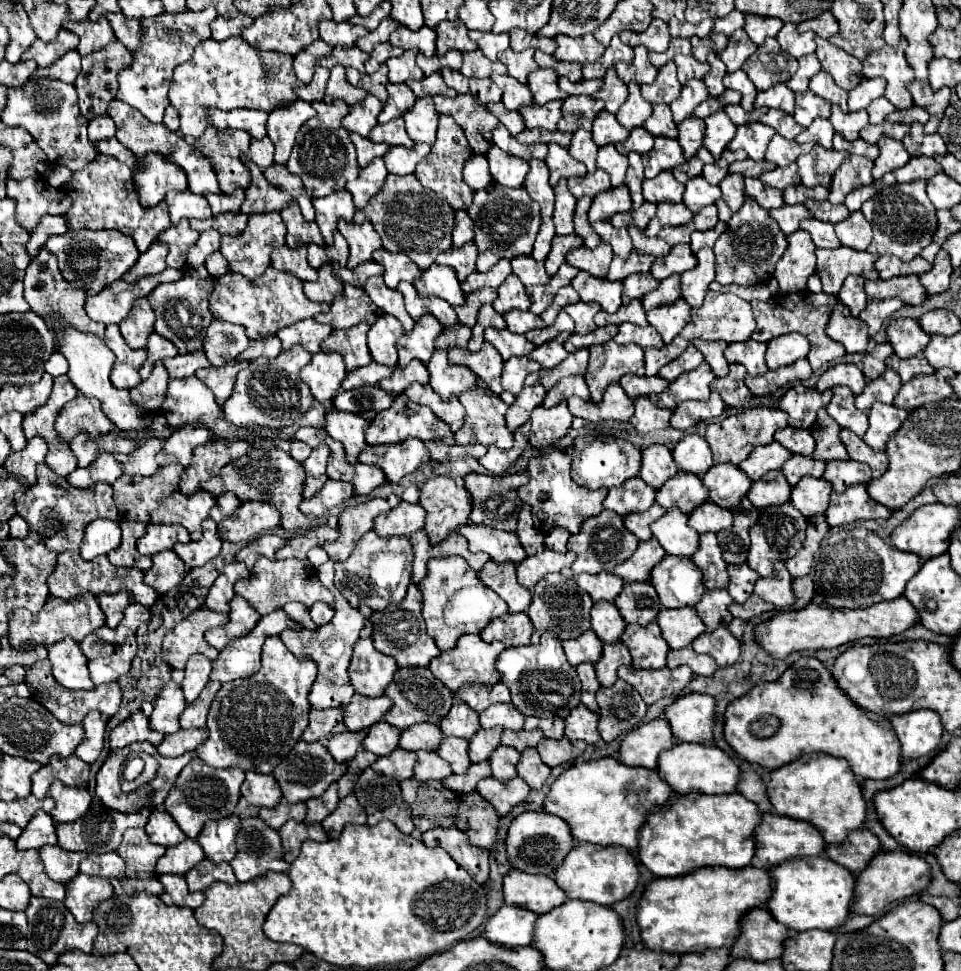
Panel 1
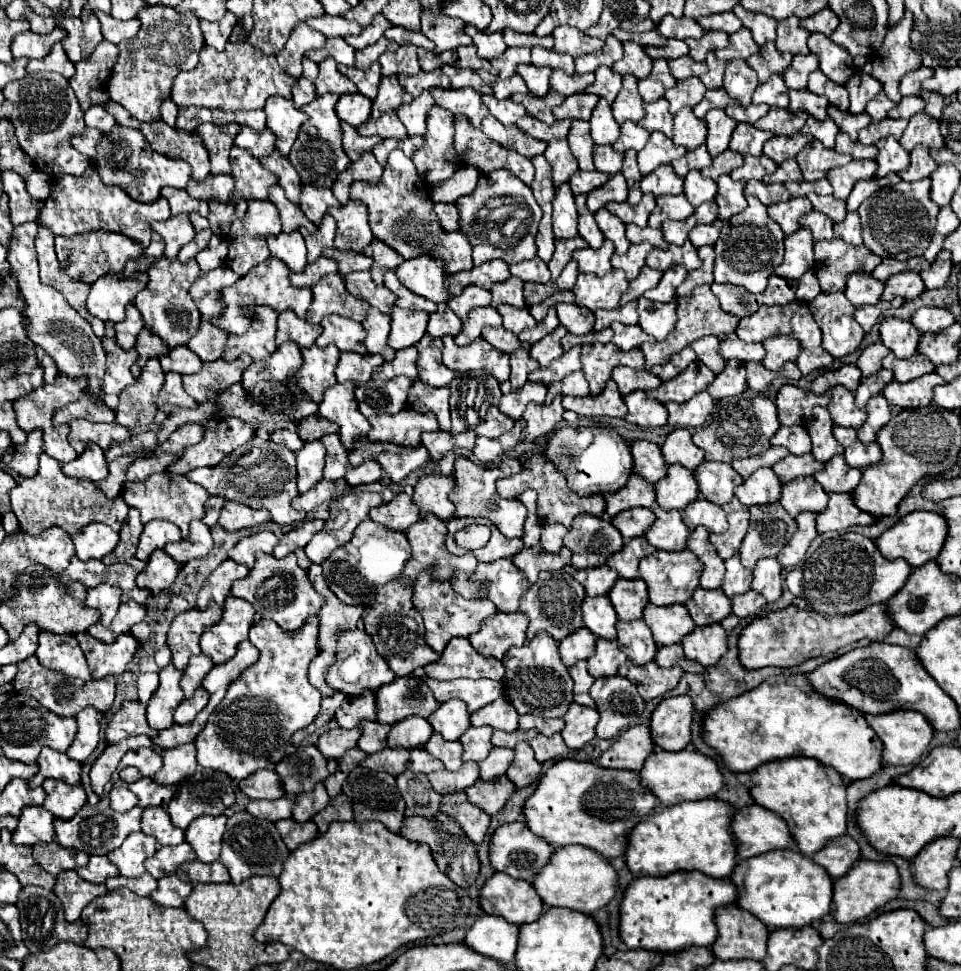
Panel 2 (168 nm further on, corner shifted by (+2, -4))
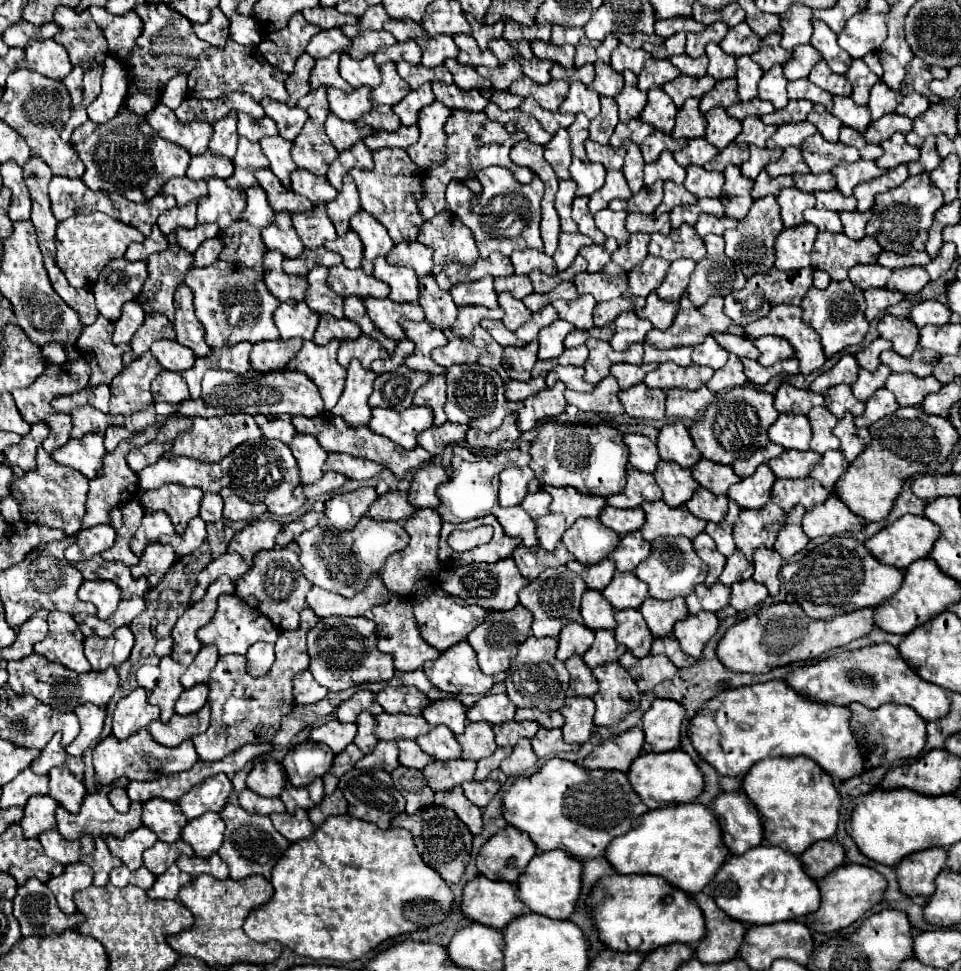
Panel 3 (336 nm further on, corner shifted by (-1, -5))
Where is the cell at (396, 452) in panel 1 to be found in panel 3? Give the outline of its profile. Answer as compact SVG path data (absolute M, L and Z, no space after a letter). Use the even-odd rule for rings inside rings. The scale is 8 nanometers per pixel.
M328 411L316 415L316 417L294 417L294 419L292 419L292 425L296 427L298 433L310 433L310 435L314 435L314 437L320 441L320 445L322 445L328 453L330 453L330 451L332 451L332 453L346 453L346 455L350 455L350 457L360 457L360 459L376 461L376 463L388 467L398 479L404 479L414 467L424 465L424 463L430 461L430 453L428 453L426 449L422 449L422 447L418 447L418 449L414 449L414 451L410 451L410 453L406 453L406 451L398 449L388 437L376 435L376 433L372 433L368 427L352 429L352 427L348 427L340 417L336 417L336 415L328 413Z

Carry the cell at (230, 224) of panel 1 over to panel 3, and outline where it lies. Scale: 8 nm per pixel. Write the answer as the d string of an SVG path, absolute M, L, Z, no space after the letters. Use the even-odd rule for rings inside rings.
M224 179L208 181L208 197L198 201L198 223L216 223L220 229L240 219L246 207L246 193L228 189Z

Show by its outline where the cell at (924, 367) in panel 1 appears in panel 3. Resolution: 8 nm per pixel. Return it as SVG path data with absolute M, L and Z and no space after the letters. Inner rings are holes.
M923 348L916 349L910 357L900 357L896 351L884 351L880 355L880 361L888 365L894 373L912 373L916 377L932 375L932 369L939 359L938 353Z

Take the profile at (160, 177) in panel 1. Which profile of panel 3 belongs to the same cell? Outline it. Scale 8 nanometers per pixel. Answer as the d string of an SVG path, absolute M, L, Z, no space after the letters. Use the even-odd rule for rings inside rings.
M124 109L108 123L102 123L96 127L96 133L92 133L86 141L80 145L74 145L78 157L86 165L86 173L82 181L94 189L94 191L116 191L122 197L128 197L130 201L150 201L156 197L164 183L174 177L184 177L186 169L190 165L190 153L186 149L180 149L180 145L168 145L168 141L160 141L150 125L144 125L144 117L132 117L132 113L124 113Z

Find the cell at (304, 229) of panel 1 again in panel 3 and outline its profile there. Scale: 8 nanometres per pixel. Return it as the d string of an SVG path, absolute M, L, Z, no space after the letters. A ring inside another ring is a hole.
M262 169L260 173L256 173L256 179L258 179L260 187L266 191L268 201L276 213L280 213L280 211L310 213L312 211L312 203L306 197L292 193L292 189L284 189L284 185L280 185L280 181L276 181L276 175L270 169Z

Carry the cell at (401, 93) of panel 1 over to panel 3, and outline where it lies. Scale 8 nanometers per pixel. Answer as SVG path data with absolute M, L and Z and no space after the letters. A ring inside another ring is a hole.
M394 63L382 65L380 73L382 73L382 83L380 83L380 87L372 89L372 105L374 107L376 105L396 105L410 93L408 83L398 75Z

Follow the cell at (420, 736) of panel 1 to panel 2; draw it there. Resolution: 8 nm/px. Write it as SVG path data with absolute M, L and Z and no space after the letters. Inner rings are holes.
M407 716L399 724L393 724L387 736L387 746L403 746L403 748L423 748L425 742L431 738L433 728L425 718Z

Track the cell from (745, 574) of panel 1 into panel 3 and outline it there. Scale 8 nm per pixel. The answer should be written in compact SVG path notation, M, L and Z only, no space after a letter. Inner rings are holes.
M738 549L734 551L734 555L728 557L726 567L720 575L720 583L724 583L726 587L732 587L738 581L746 581L752 577L752 563L744 557L744 553L740 553Z

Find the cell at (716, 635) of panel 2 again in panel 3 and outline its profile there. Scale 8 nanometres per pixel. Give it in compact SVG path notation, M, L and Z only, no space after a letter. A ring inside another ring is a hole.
M714 613L688 615L686 621L674 625L674 635L682 645L682 651L694 659L702 657L708 639L718 631L718 619Z

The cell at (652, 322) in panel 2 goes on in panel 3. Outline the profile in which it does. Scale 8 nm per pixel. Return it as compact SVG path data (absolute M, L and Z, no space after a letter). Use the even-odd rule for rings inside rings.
M650 293L646 297L646 305L642 309L636 309L636 315L640 319L648 319L660 331L664 331L664 329L668 329L672 325L676 313L678 313L678 303L660 301L656 297L656 293Z

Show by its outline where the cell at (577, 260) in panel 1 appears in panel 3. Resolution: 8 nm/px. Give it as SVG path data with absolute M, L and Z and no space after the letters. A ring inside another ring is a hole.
M608 237L604 245L590 245L590 247L582 247L580 255L588 261L588 273L598 273L606 267L606 263L610 261L610 255L616 251L618 243L616 239Z

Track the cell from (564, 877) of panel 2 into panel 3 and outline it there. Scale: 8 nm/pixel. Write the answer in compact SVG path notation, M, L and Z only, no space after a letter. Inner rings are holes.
M538 853L528 863L528 869L520 875L518 897L534 913L544 913L552 919L570 919L582 891L582 871L582 863L568 857L568 853Z

